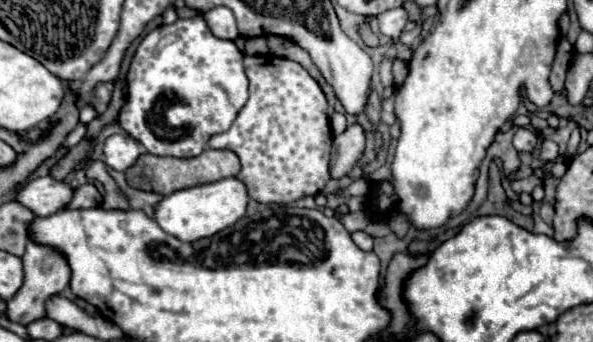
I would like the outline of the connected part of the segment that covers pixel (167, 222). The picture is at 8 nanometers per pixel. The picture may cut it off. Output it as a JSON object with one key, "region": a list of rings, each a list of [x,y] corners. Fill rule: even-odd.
{"region":[[[223,178],[213,184],[193,186],[165,196],[157,204],[153,218],[167,234],[173,234],[185,242],[193,242],[205,236],[213,236],[215,232],[227,226],[233,226],[239,218],[245,216],[247,202],[249,202],[249,194],[245,184],[241,184],[241,180],[237,178]]]}

